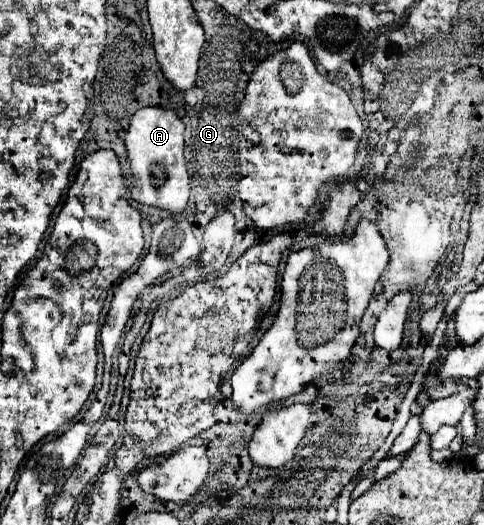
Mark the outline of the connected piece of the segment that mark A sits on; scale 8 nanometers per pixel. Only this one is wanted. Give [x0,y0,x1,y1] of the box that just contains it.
[124,108,190,214]

